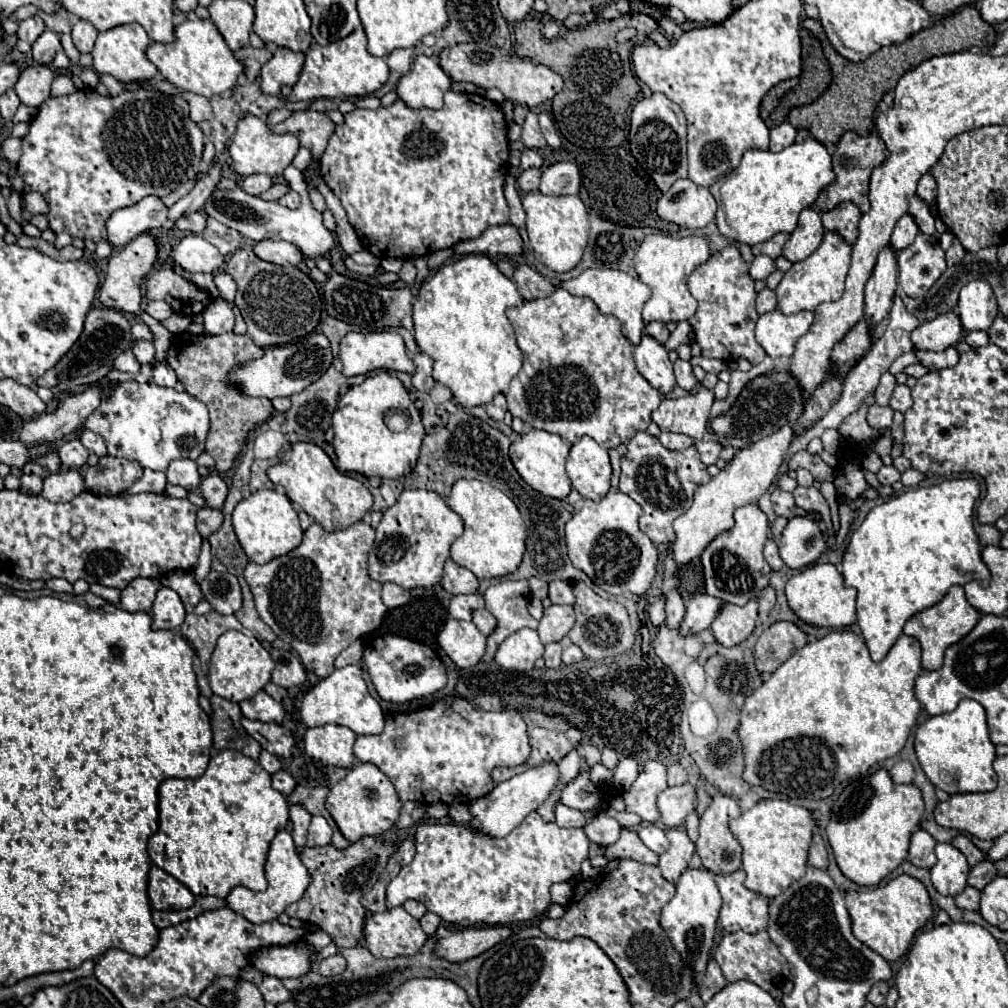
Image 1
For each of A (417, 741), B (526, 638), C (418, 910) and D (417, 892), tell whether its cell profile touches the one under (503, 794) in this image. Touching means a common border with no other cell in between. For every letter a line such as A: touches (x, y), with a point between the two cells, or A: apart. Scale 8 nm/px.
A: touches (481, 796)
B: apart
C: apart
D: touches (508, 833)

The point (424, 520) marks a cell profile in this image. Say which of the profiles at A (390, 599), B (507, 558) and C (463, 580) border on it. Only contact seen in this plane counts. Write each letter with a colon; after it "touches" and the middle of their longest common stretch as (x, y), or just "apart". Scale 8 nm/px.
A: touches (396, 584)
B: touches (463, 525)
C: touches (443, 570)

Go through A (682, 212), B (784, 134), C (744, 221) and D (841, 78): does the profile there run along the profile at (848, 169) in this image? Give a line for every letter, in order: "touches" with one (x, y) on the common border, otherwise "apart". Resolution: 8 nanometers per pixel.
A: apart
B: apart
C: touches (827, 184)
D: touches (854, 132)

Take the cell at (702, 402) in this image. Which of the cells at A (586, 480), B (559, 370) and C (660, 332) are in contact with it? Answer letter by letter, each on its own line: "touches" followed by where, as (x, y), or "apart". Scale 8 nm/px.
A: apart
B: touches (654, 409)
C: apart

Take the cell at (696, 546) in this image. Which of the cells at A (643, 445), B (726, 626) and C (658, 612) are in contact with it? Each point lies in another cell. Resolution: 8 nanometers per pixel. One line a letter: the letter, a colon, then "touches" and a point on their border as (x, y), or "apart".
A: touches (686, 511)
B: apart
C: apart

